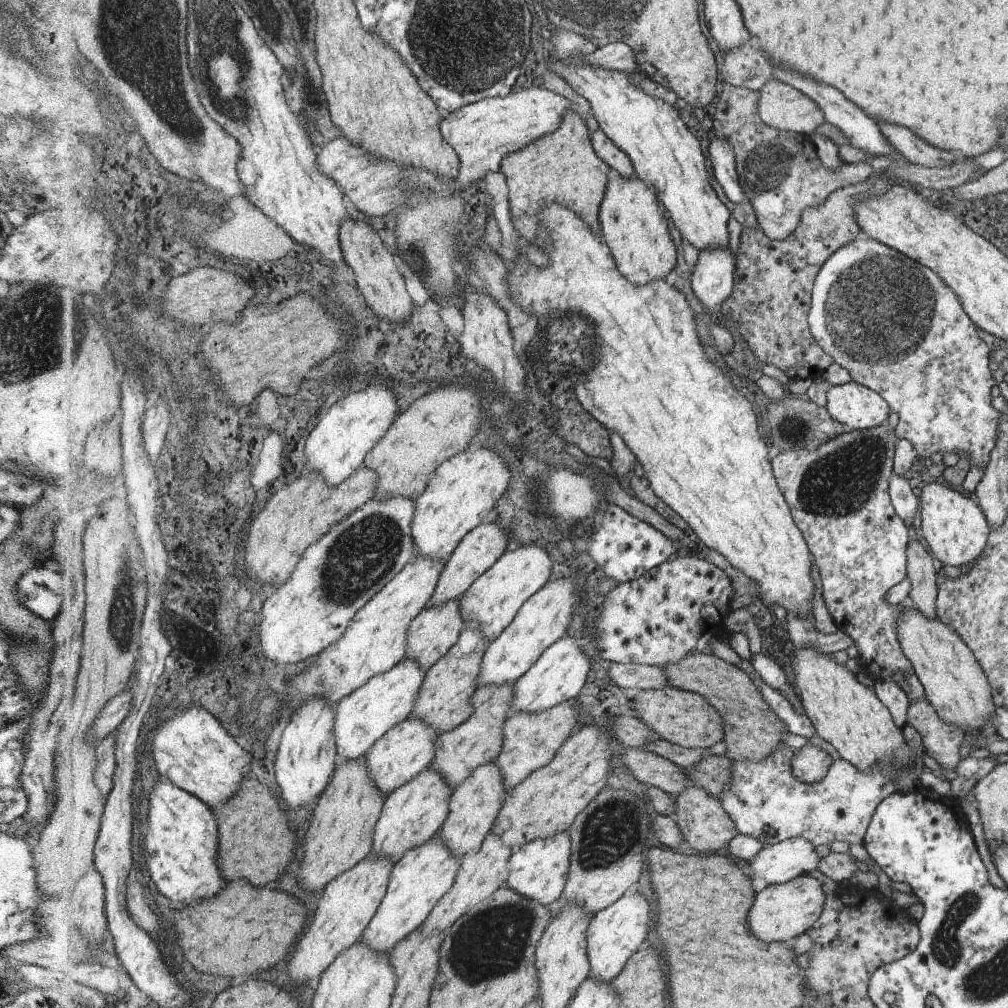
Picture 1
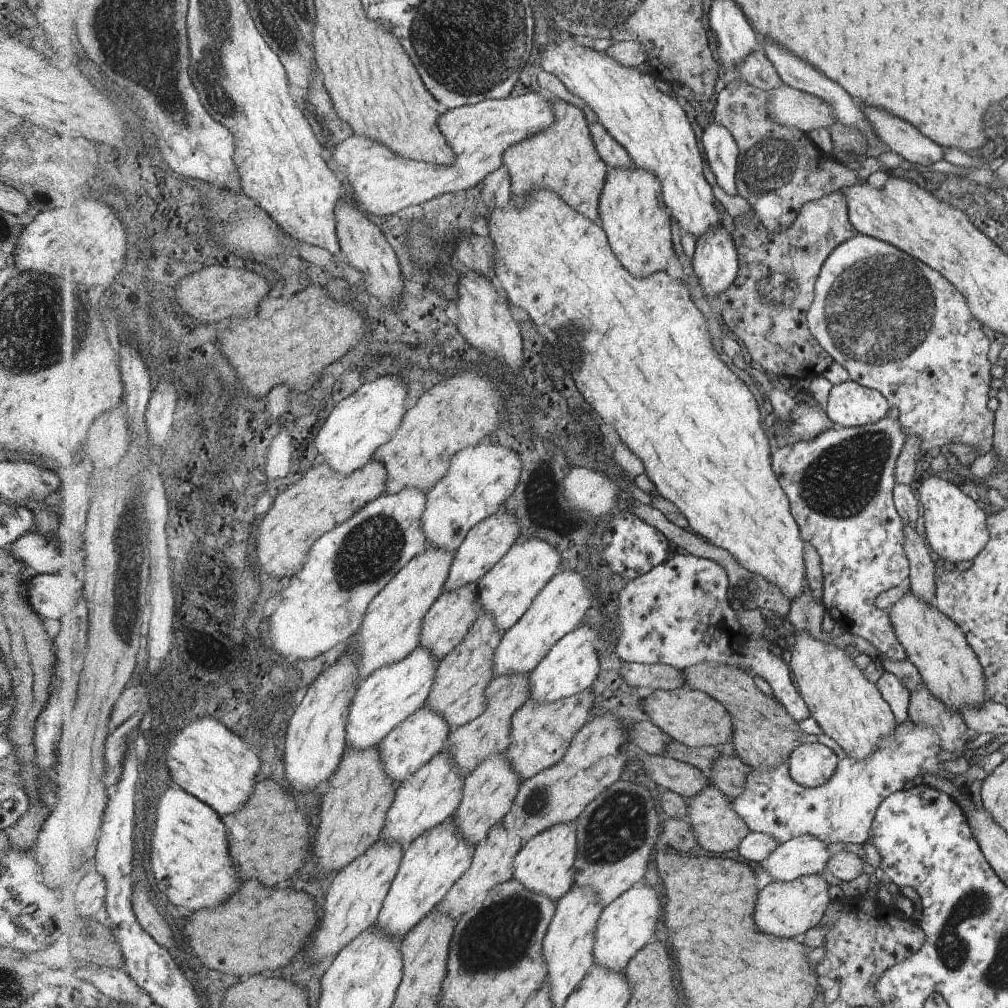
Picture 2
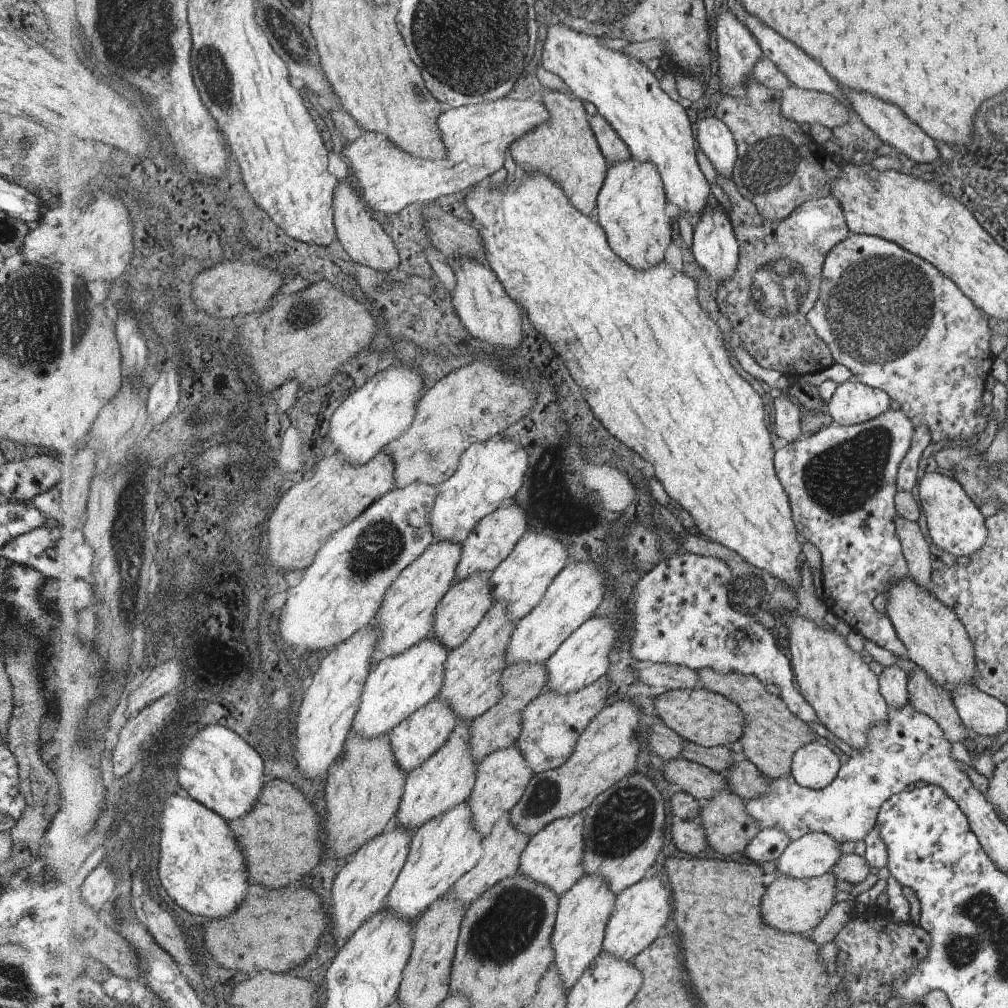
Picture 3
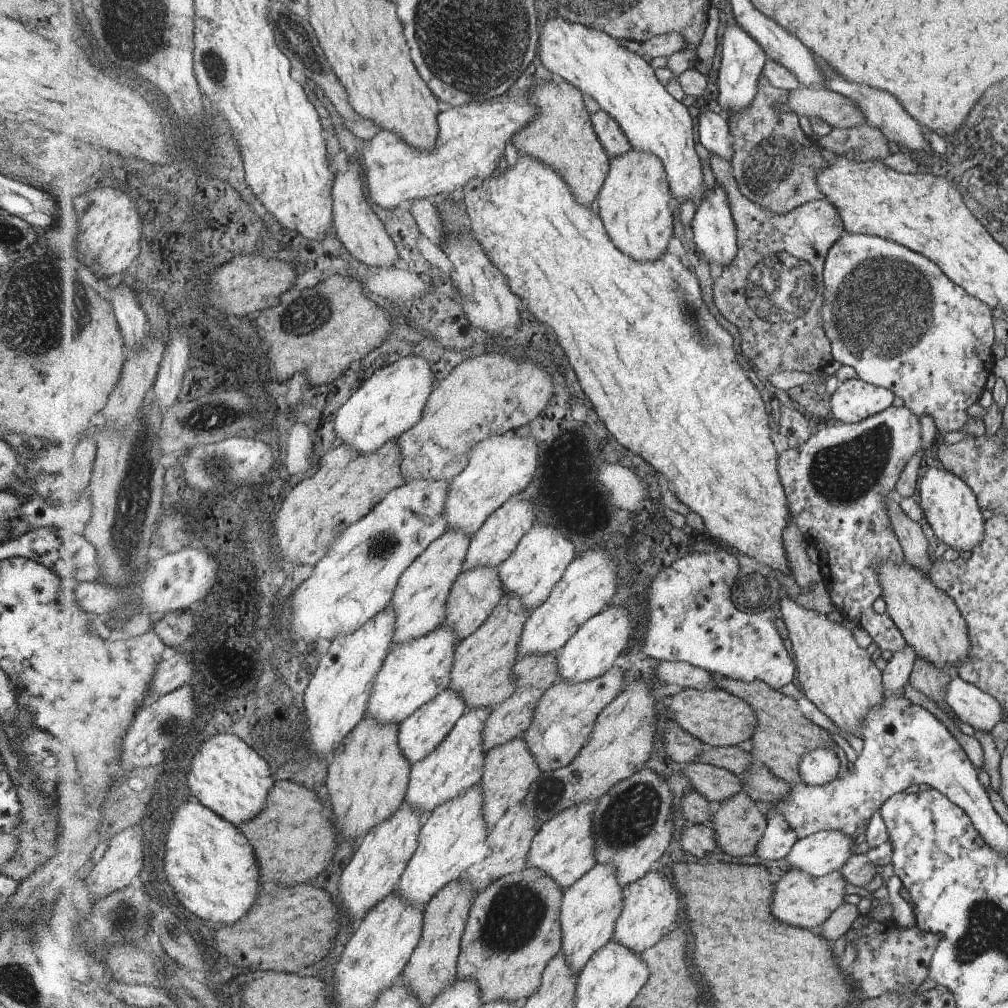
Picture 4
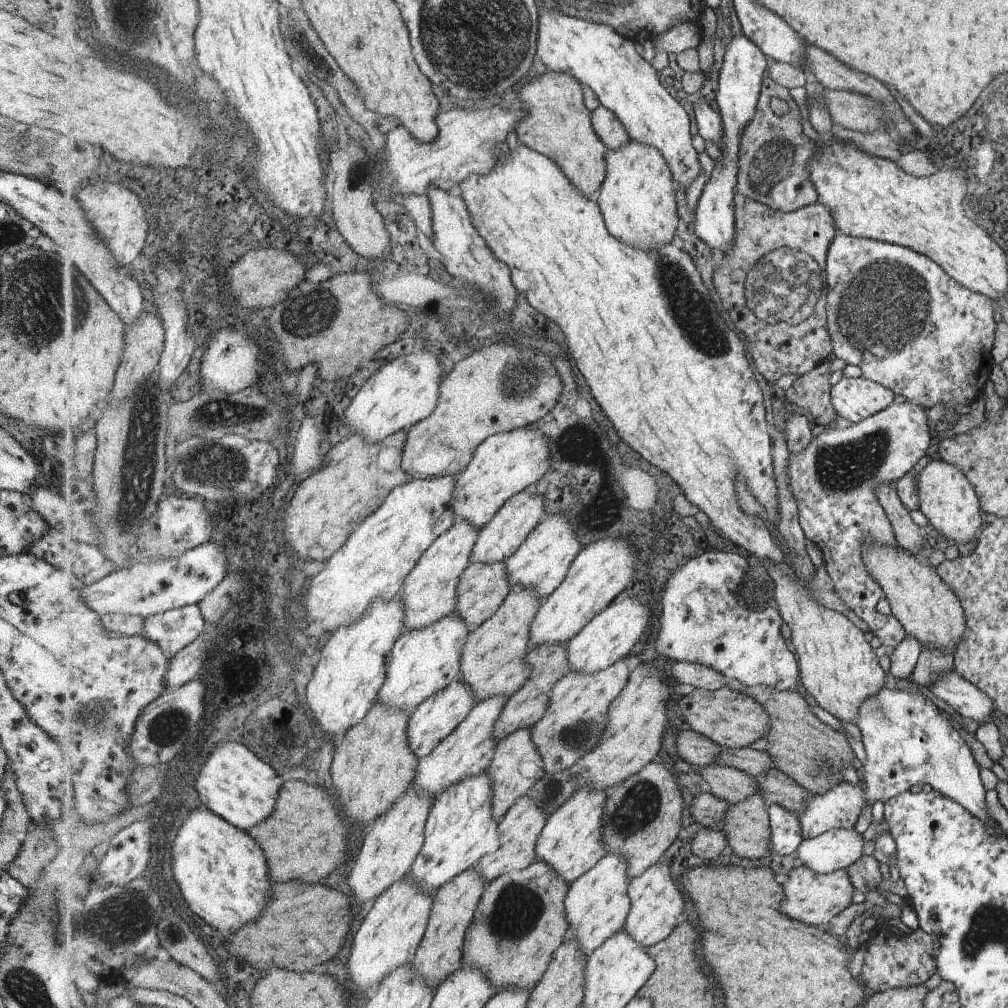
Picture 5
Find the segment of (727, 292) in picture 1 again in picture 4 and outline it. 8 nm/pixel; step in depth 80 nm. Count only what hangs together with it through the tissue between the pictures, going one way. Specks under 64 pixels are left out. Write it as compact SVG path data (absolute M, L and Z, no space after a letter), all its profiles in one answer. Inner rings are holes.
M719 182L712 189L706 190L703 200L697 205L691 221L694 234L694 247L699 256L709 264L717 262L722 268L727 268L738 255L738 228L730 207L728 192Z

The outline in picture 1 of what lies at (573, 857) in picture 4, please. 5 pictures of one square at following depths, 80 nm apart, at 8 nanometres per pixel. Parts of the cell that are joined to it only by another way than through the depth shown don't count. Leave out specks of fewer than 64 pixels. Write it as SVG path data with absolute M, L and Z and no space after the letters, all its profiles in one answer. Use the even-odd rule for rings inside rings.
M561 831L547 838L532 840L515 850L510 860L510 878L506 886L515 889L523 896L552 905L561 898L570 879L572 838L570 831Z

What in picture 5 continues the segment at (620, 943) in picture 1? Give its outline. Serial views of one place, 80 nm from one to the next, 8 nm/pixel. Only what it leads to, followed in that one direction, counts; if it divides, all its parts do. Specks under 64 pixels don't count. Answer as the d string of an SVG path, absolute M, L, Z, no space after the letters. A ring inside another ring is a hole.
M659 860L641 876L631 880L630 896L632 909L623 931L627 931L646 947L652 947L674 934L675 929L679 926L679 918L685 912L685 893L679 890L675 878L671 876L669 861Z

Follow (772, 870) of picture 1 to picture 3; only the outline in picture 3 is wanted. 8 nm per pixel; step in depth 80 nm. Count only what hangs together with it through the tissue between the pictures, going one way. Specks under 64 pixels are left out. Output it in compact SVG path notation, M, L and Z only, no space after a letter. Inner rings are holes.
M809 833L802 839L794 840L776 861L777 874L799 877L800 879L823 876L833 870L844 855L841 852L841 843L833 835L827 833Z

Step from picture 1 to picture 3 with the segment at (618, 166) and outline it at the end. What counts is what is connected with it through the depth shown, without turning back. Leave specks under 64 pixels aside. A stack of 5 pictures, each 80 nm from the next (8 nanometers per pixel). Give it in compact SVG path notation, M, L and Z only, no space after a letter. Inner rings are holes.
M597 112L590 118L590 123L609 165L629 160L633 156L622 136L601 113Z

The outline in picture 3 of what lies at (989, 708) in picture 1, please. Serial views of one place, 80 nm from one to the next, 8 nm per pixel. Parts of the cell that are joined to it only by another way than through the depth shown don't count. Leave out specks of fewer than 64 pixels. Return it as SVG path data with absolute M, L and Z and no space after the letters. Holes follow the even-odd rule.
M911 577L897 581L887 594L887 613L906 644L905 657L922 668L936 685L941 685L949 694L957 685L973 686L973 641L954 610L947 608L933 592L920 587Z

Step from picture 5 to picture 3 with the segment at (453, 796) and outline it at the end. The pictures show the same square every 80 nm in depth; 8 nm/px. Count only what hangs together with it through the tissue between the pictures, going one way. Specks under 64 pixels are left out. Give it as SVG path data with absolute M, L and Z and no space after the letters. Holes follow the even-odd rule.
M469 800L426 822L413 836L409 860L387 902L389 909L406 921L416 922L427 907L450 892L462 876L481 862L486 855L484 838L475 826Z

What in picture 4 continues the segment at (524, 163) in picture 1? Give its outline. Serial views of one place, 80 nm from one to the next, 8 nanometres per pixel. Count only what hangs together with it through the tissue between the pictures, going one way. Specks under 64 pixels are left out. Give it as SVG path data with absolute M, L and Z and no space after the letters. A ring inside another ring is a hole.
M563 78L537 80L529 94L529 104L539 108L534 121L514 134L517 152L527 153L553 167L585 206L596 206L610 171L611 156L595 132L592 117L585 108L583 92Z

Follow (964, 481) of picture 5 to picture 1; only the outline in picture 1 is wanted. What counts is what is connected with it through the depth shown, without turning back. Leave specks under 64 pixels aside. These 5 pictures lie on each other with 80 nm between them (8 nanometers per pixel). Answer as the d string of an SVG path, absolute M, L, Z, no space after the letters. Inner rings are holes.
M939 480L925 484L919 496L921 502L921 530L929 552L943 565L962 566L982 554L989 542L987 538L987 520L964 492L951 490L945 482Z

